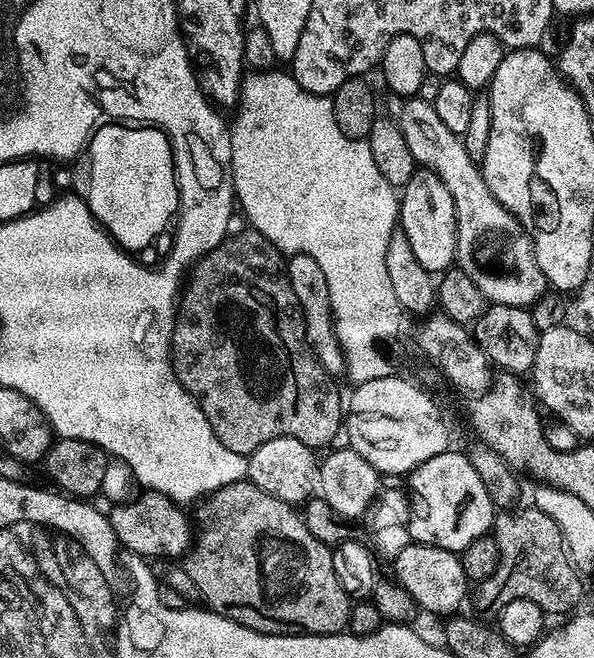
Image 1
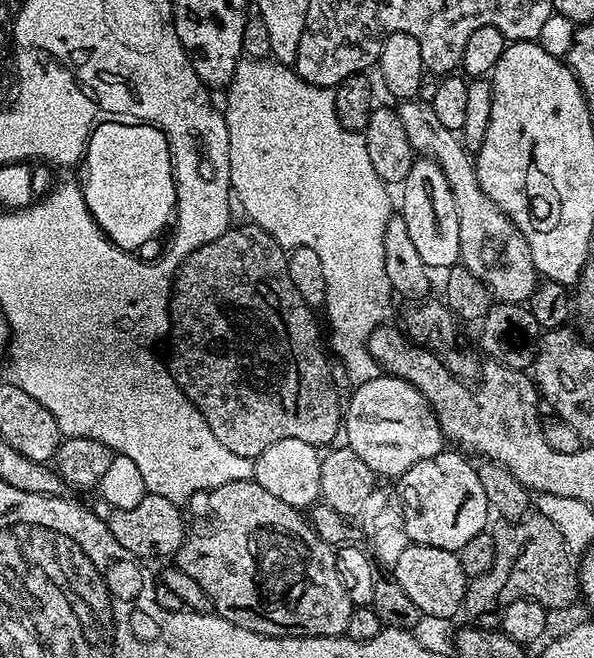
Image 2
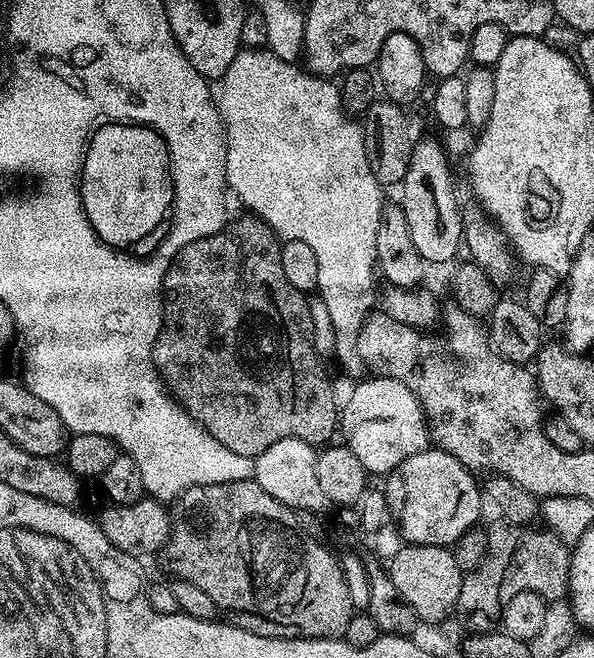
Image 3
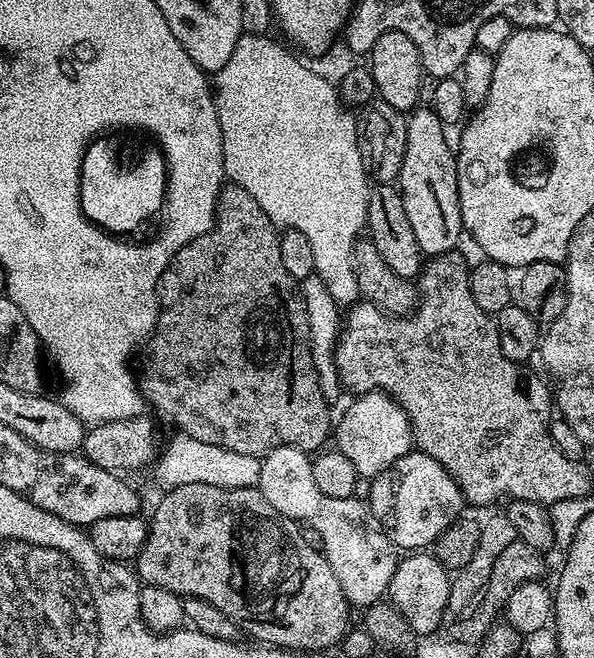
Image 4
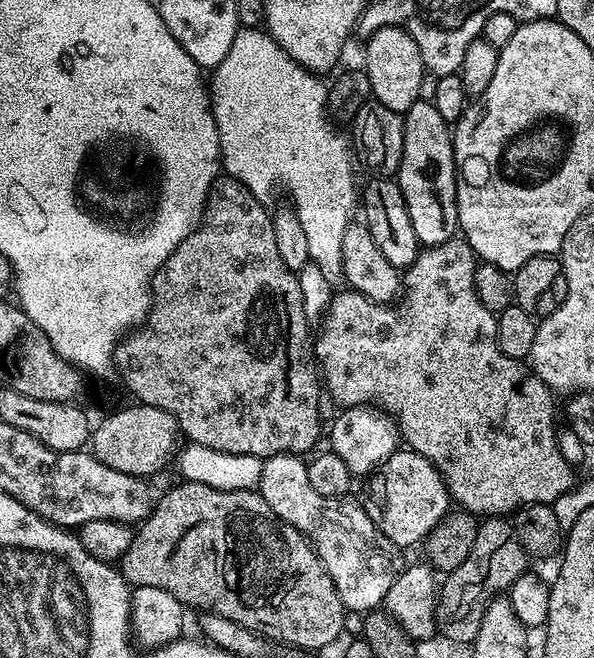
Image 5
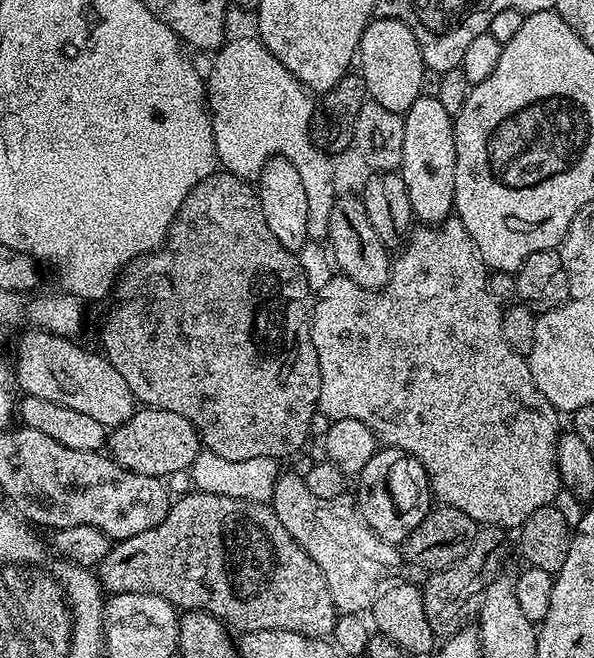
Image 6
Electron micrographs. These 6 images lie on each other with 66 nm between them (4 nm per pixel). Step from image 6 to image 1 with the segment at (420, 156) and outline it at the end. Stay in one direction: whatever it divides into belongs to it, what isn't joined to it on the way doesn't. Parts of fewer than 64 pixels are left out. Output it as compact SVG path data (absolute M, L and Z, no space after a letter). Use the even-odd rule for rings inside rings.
M418 170L410 178L410 182L404 185L398 199L400 202L398 228L406 234L418 262L422 262L422 266L426 266L426 270L433 274L443 273L453 267L456 259L456 211L454 198L450 198L450 190L442 186L442 178L438 178L430 171Z

